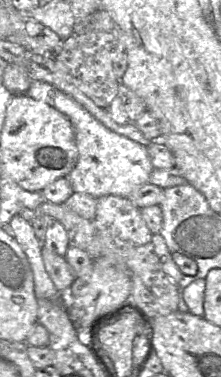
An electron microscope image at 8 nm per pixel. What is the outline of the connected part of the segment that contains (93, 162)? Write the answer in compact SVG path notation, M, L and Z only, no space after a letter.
M33 80L25 95L48 104L70 120L78 157L66 177L74 192L87 193L95 199L106 195L128 197L135 188L148 182L154 167L145 145L108 129L72 97L46 82Z

